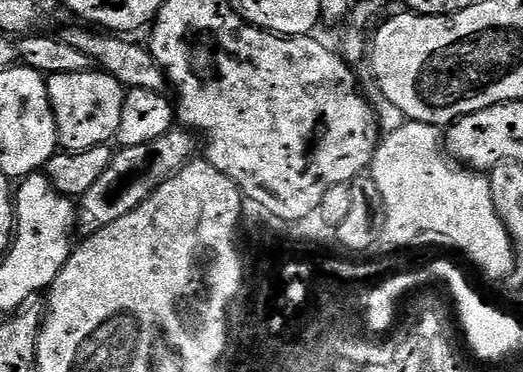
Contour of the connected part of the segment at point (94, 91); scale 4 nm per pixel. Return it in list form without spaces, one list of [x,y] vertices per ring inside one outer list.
[[[104,70],[79,74],[55,74],[48,77],[49,101],[55,114],[57,143],[64,151],[82,152],[100,144],[109,144],[119,130],[126,88]]]

